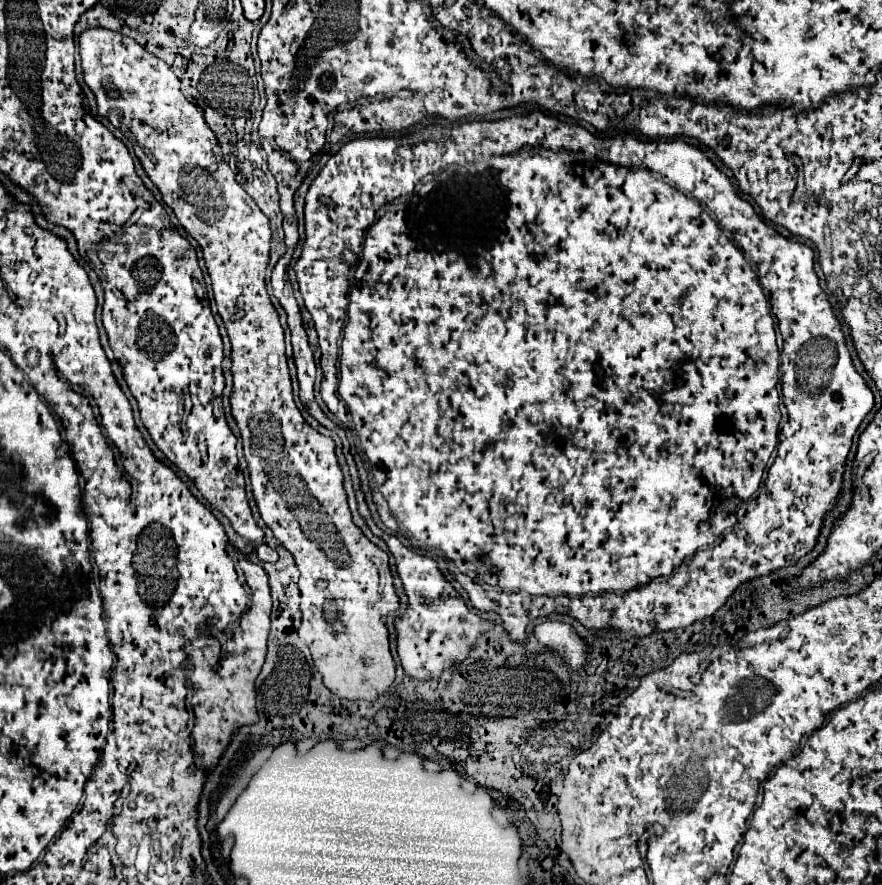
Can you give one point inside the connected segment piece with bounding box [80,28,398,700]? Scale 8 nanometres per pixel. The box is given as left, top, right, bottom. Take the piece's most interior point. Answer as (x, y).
(296, 481)

